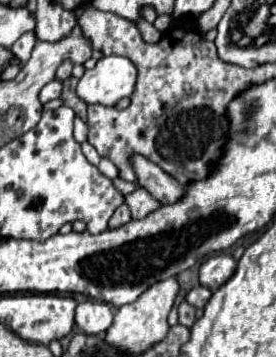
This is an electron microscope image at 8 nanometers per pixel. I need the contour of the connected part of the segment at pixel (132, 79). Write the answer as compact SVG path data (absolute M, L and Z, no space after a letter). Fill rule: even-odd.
M122 55L102 57L94 69L84 71L78 81L78 97L86 103L116 105L122 97L130 97L136 85L138 69Z

